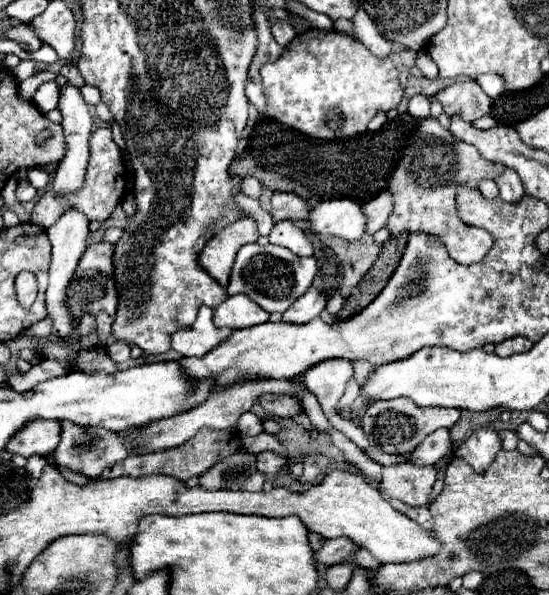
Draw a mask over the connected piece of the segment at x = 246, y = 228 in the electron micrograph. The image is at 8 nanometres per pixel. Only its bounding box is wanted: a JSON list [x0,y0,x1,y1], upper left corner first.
[198,216,258,286]

